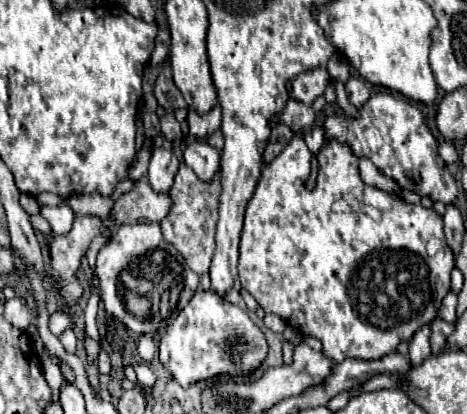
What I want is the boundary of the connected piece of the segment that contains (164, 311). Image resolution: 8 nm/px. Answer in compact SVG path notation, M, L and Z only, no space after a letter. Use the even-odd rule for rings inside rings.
M124 224L114 234L112 242L106 244L96 258L96 274L100 278L100 298L106 304L106 312L118 318L136 334L154 334L162 322L172 324L188 300L194 296L200 276L192 272L180 252L168 244L160 232L160 224Z

